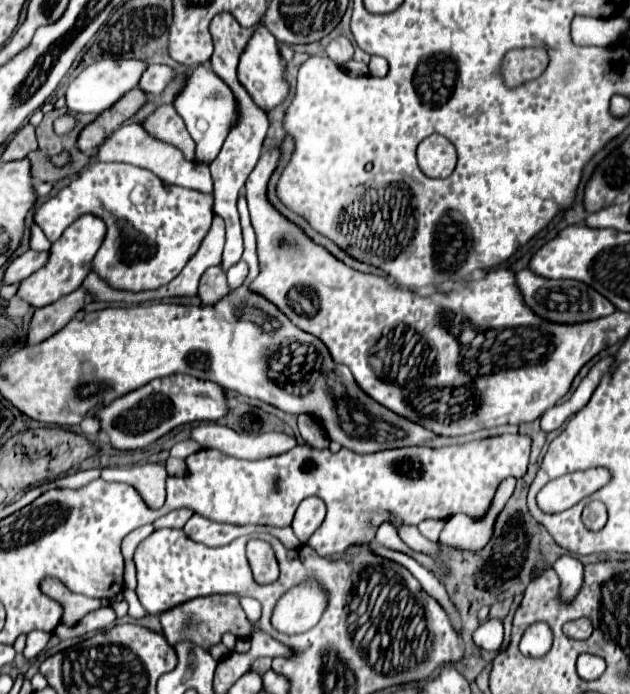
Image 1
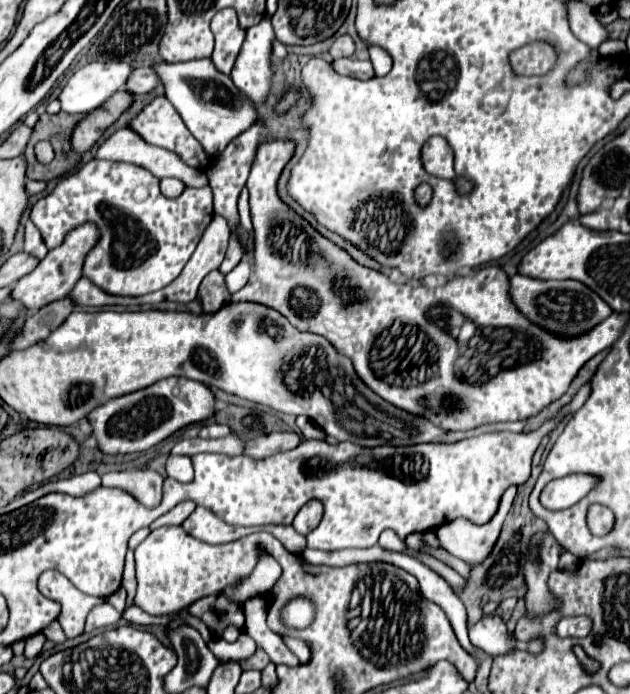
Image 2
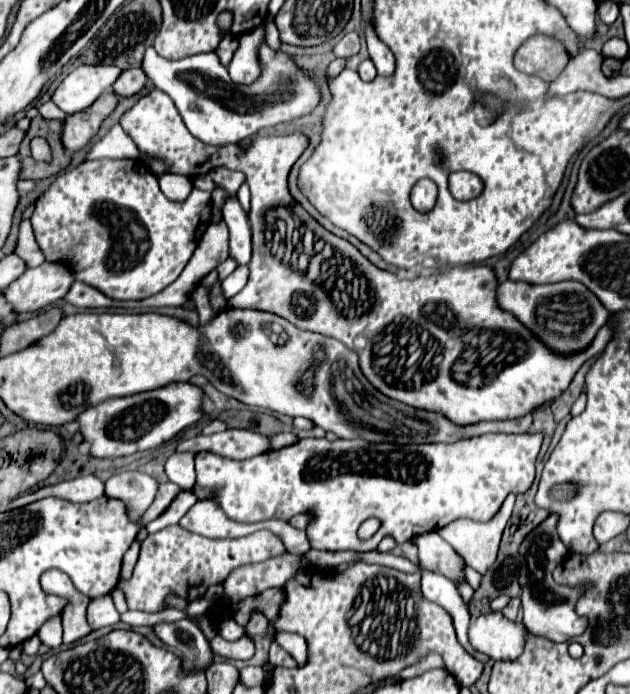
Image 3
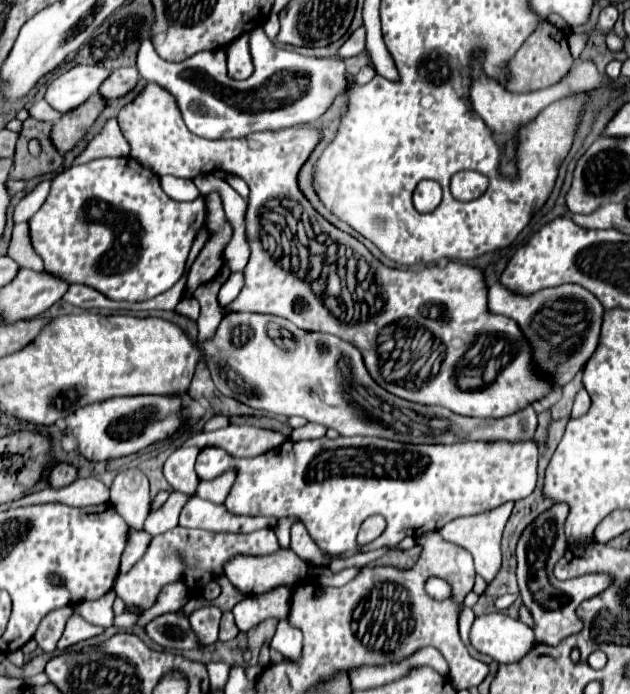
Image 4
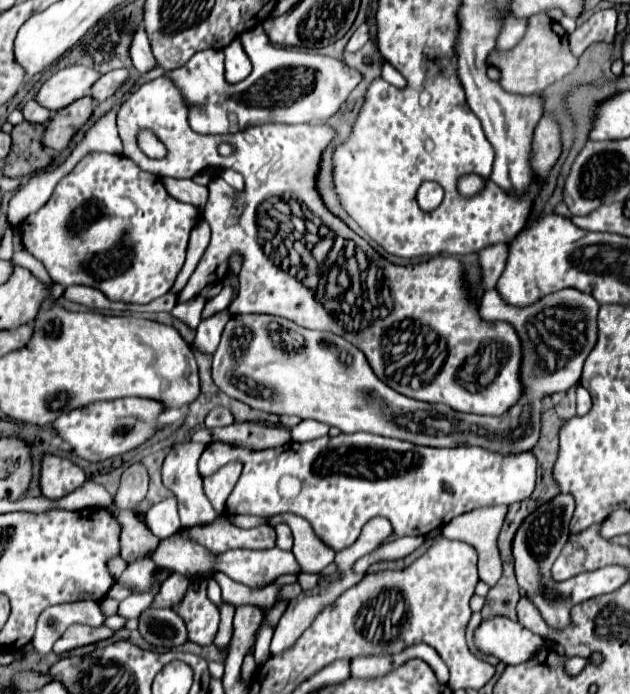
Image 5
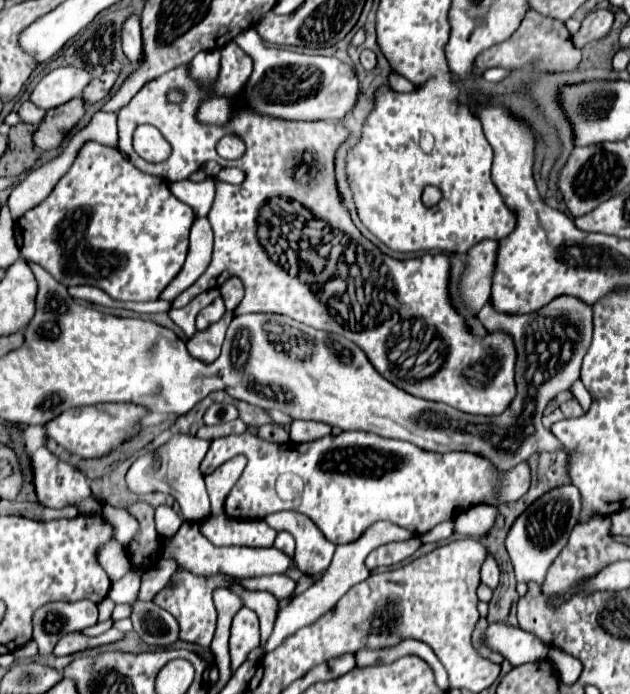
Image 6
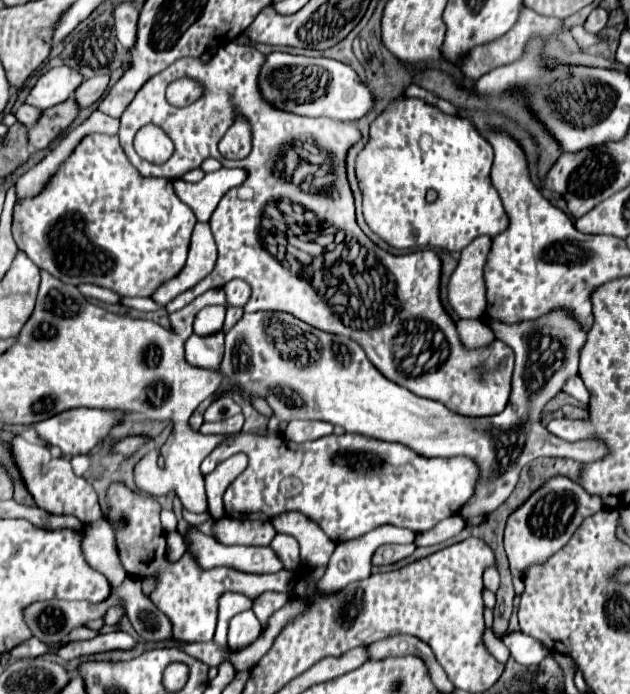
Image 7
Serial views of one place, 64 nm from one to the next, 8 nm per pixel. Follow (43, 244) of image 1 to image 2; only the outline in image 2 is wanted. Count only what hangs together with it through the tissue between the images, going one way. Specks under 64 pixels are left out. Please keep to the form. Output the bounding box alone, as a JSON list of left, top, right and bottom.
[24,220,48,260]

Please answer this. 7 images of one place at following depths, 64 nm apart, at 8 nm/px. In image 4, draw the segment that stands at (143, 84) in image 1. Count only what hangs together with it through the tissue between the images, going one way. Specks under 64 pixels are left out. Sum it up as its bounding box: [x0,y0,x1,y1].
[98,68,138,100]

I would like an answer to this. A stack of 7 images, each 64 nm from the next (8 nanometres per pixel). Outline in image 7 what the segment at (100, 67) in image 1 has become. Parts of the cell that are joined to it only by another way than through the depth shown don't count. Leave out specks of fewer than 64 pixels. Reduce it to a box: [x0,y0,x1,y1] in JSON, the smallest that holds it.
[26,66,84,110]

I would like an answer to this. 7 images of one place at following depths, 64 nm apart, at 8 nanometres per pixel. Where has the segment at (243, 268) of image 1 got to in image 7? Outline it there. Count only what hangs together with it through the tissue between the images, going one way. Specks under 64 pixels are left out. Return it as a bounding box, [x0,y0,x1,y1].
[194,306,226,336]

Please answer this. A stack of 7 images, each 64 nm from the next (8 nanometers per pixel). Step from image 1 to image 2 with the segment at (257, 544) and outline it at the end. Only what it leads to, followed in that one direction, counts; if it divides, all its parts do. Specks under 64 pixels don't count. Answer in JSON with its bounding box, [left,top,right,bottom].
[223,554,282,604]

